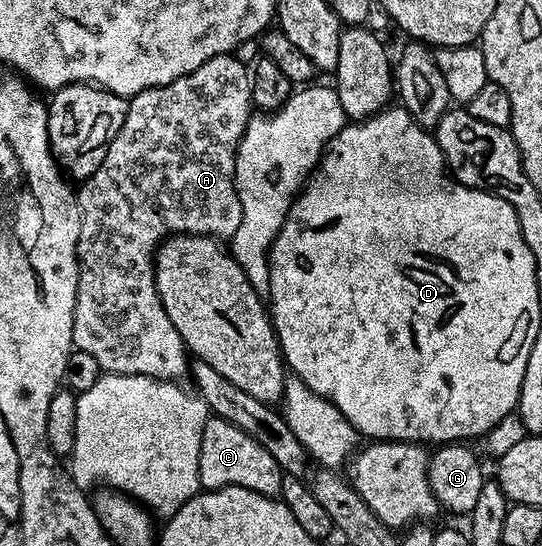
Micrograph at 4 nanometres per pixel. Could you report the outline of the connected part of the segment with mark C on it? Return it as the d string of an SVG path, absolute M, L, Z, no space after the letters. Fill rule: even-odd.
M216 415L208 416L204 420L199 456L199 483L204 490L224 489L236 485L249 491L257 491L266 497L278 498L284 476L277 460L269 455L269 451L254 438L254 435Z

